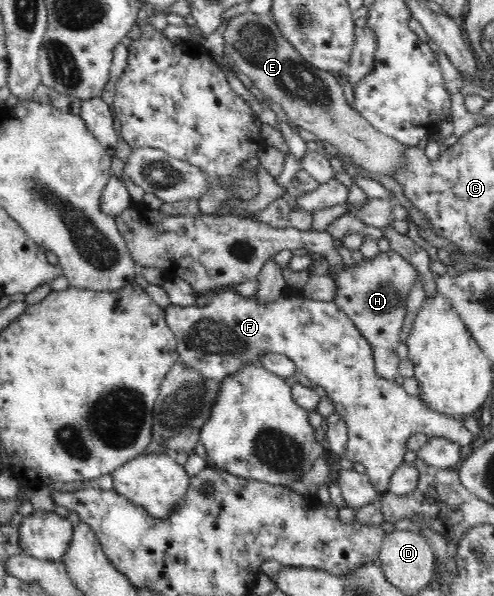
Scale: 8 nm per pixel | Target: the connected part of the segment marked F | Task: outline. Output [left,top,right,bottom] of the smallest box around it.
[166,286,472,494]

